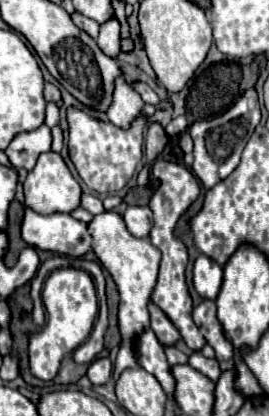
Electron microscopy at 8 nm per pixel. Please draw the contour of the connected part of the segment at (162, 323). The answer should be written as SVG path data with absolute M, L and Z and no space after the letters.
M149 302L149 316L151 316L151 324L149 326L151 326L151 330L155 332L155 336L159 338L159 342L163 346L169 346L169 344L173 344L173 342L177 342L181 338L177 328L171 324L171 320L151 302Z

